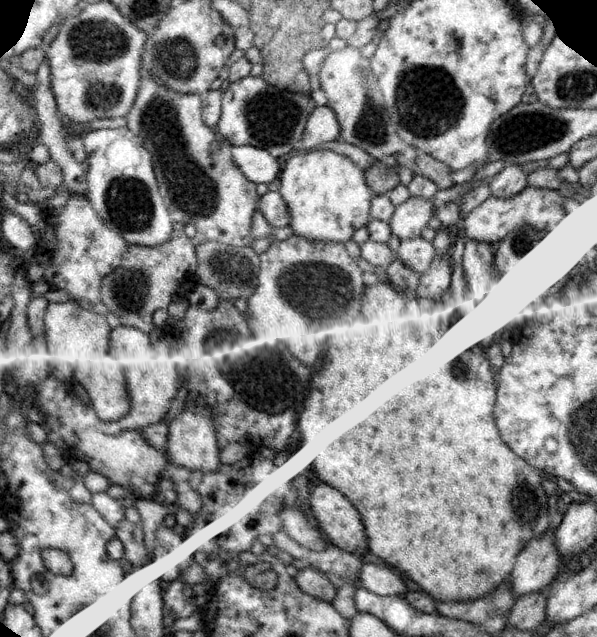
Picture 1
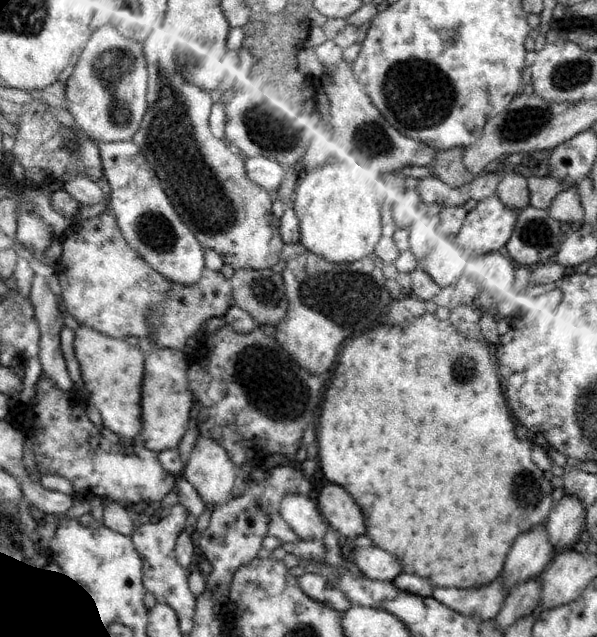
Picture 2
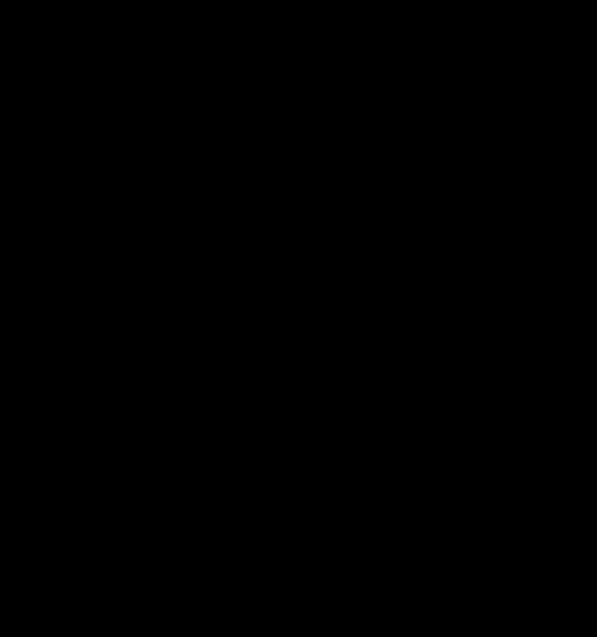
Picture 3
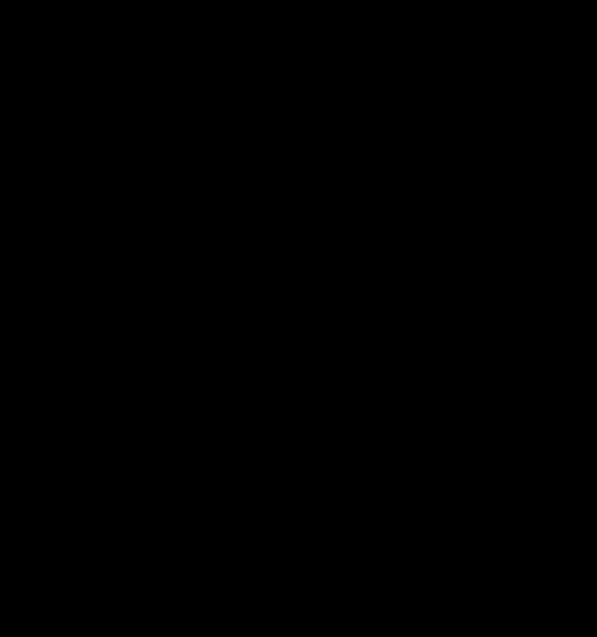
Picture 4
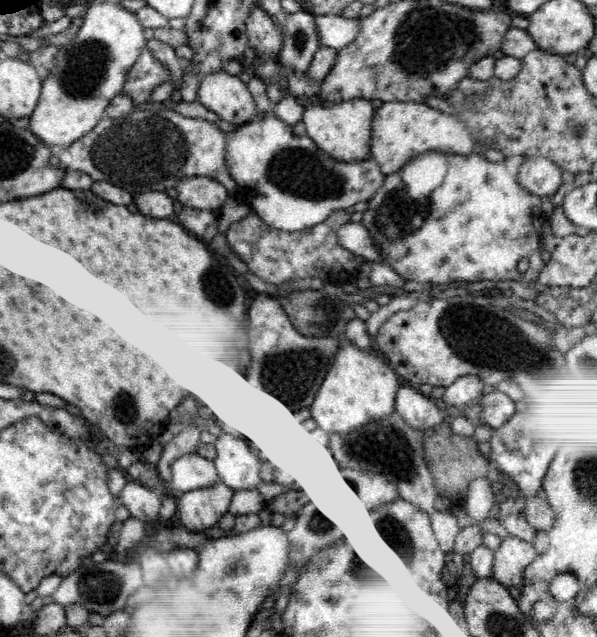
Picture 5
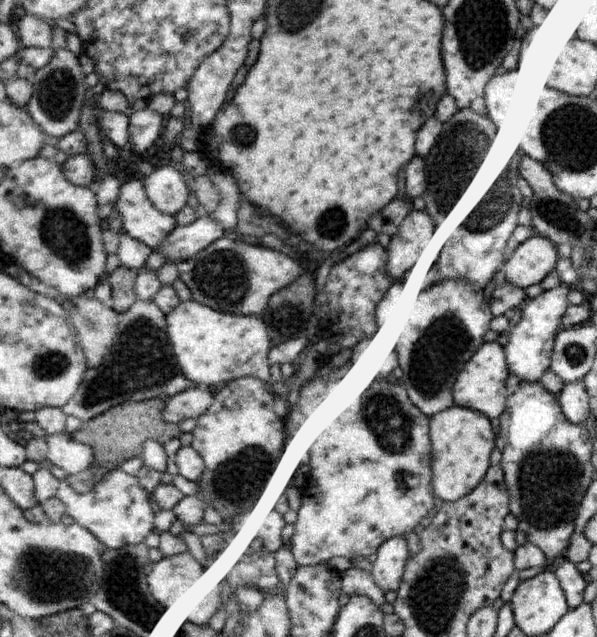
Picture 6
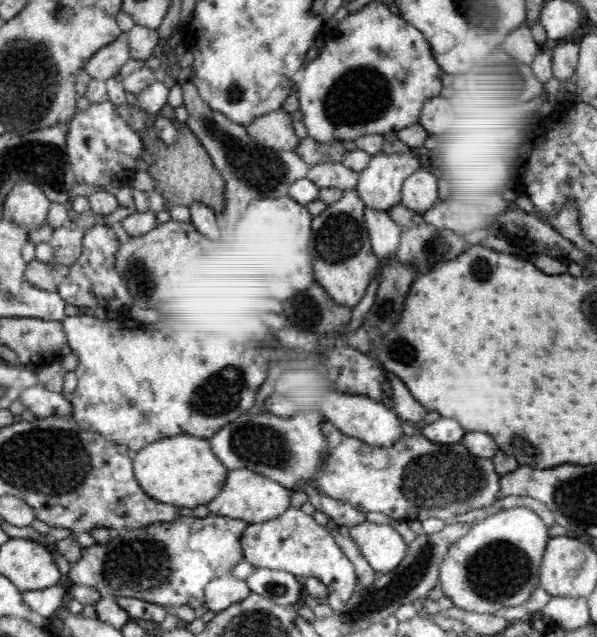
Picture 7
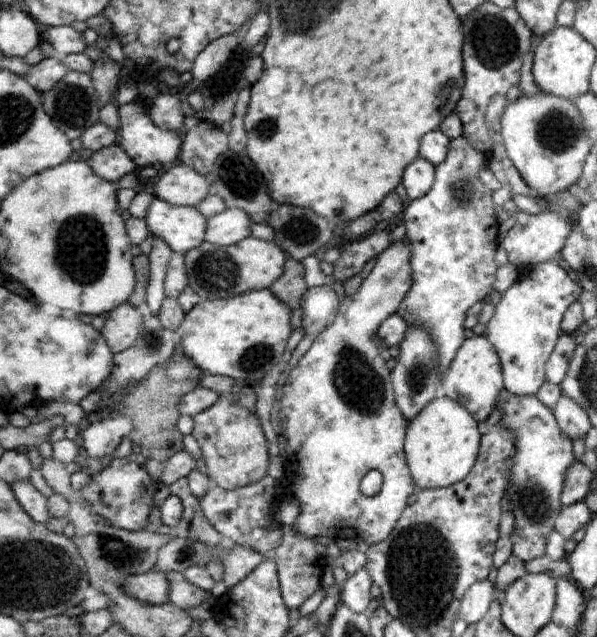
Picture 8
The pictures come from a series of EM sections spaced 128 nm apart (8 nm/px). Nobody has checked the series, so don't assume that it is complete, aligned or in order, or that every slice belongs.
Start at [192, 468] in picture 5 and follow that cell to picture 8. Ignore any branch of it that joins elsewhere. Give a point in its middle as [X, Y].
[181, 186]

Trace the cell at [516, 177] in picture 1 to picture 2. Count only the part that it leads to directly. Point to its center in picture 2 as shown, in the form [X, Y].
[511, 192]

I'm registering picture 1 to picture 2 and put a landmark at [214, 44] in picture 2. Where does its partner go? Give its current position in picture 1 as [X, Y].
[228, 41]

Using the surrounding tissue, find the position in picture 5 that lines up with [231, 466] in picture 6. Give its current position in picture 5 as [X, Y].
[466, 349]

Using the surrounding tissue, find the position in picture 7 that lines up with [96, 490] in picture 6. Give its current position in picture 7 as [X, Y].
[111, 135]

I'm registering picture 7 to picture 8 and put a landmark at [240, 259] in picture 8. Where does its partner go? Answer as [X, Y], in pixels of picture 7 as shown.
[355, 257]

